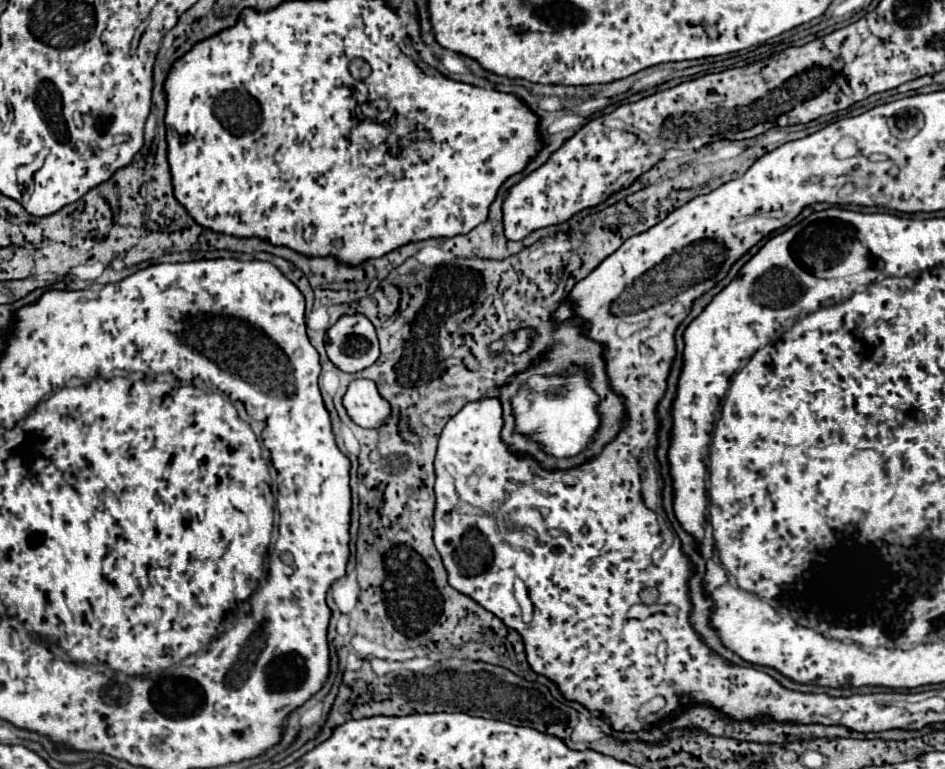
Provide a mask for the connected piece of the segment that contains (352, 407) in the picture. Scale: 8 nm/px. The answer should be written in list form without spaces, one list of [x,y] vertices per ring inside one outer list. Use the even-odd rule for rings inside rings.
[[[370,379],[350,381],[342,397],[342,405],[356,425],[368,429],[380,427],[390,413],[390,405],[380,397],[374,381]]]

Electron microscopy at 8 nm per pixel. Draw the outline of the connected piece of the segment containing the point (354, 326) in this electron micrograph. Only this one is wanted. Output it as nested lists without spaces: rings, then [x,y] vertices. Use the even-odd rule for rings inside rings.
[[[360,313],[342,315],[326,331],[324,343],[328,359],[346,373],[370,367],[380,355],[374,325]]]

